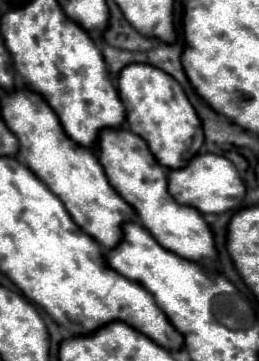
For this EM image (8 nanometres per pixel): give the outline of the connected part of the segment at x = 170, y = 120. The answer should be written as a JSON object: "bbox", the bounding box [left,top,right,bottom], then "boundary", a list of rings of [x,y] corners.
{"bbox":[119,65,205,167],"boundary":[[[127,65],[119,75],[119,95],[127,109],[127,123],[131,131],[147,141],[151,153],[163,167],[185,167],[187,159],[191,159],[191,155],[197,155],[205,141],[201,119],[189,103],[181,85],[171,75],[153,65]]]}

